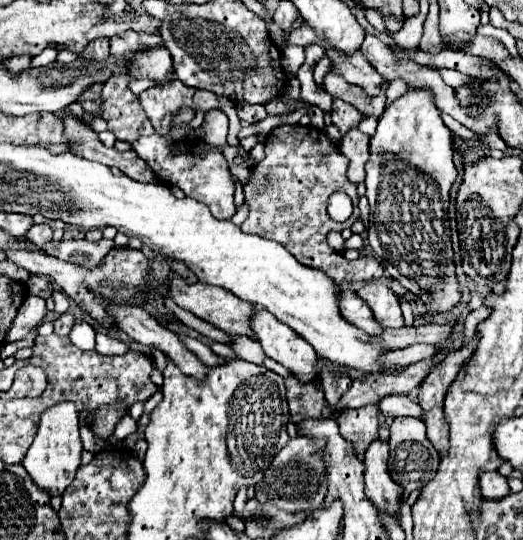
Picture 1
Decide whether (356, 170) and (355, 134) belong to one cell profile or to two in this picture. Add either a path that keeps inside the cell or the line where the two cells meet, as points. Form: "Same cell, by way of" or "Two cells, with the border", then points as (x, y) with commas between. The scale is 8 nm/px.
Same cell, by way of (355, 152)

